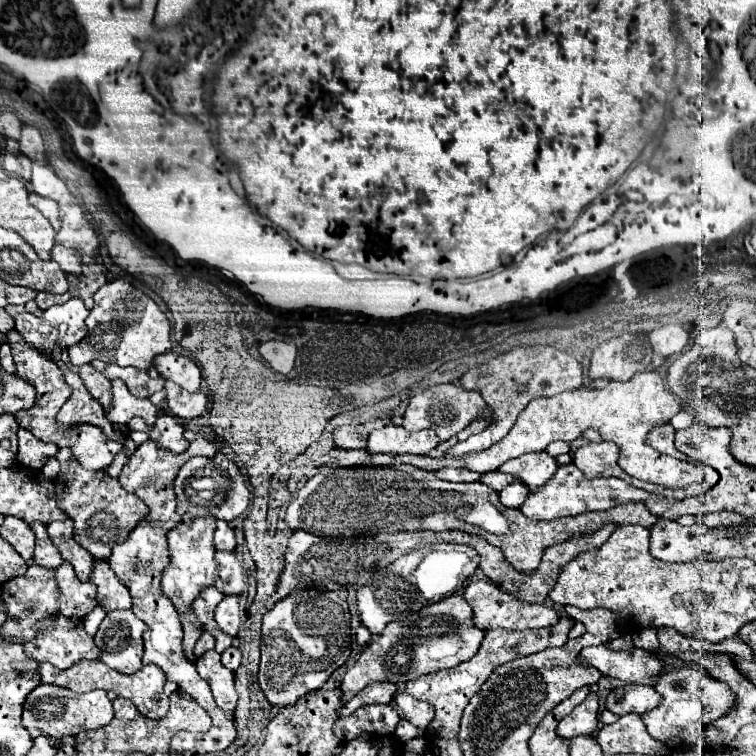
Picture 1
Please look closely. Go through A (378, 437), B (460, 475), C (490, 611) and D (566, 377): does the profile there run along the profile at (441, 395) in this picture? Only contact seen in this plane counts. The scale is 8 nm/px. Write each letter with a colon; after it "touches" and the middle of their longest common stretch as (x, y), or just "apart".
A: touches (421, 430)
B: apart
C: apart
D: touches (475, 391)

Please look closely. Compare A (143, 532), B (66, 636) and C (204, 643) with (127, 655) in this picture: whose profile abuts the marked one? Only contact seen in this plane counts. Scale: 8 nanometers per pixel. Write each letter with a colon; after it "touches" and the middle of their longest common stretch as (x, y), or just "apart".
A: touches (139, 619)
B: touches (97, 647)
C: apart

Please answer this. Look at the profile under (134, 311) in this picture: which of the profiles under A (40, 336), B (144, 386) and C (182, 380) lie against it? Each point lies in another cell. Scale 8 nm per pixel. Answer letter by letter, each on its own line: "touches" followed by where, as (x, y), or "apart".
A: touches (85, 334)
B: touches (118, 365)
C: touches (158, 355)

